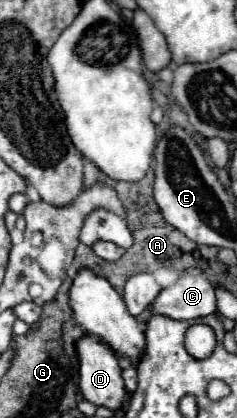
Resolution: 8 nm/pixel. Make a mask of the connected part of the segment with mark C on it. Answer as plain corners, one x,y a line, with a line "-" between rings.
200,273
182,275
172,287
160,291
156,301
152,303
154,313
170,315
172,319
196,319
196,317
206,317
210,313
216,313
216,287
218,285
214,281
210,281

